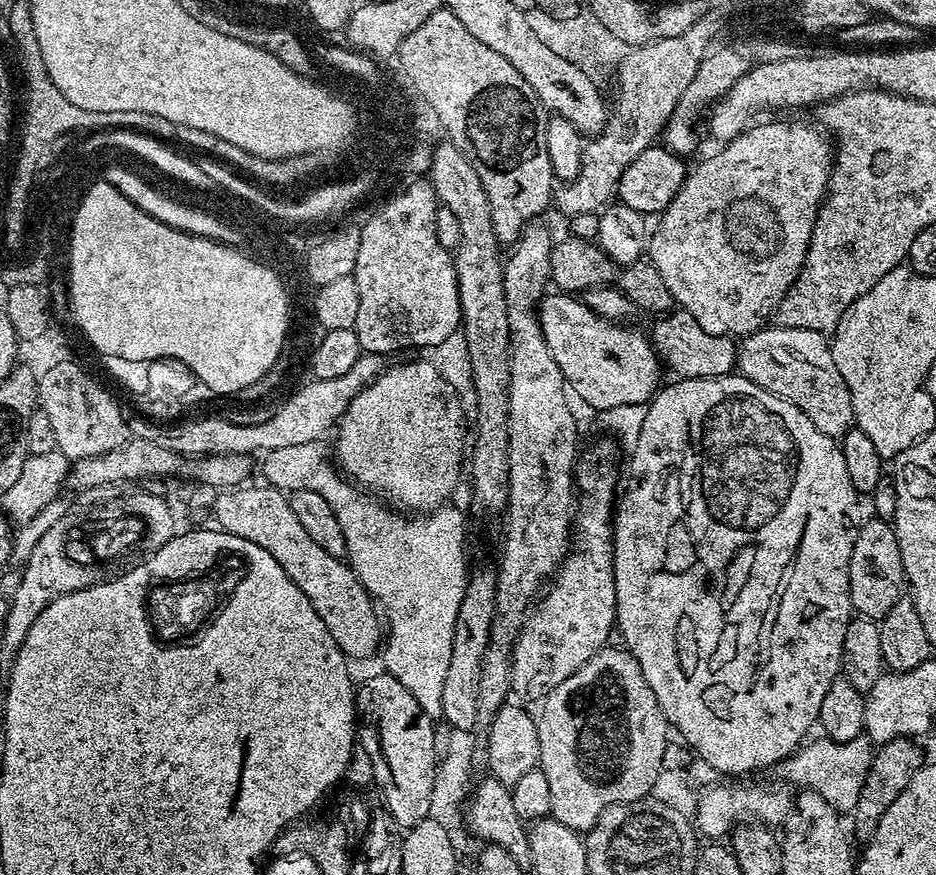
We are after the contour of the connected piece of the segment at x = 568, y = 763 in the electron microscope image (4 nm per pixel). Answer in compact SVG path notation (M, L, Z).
M605 646L594 653L587 662L578 666L570 678L558 682L554 690L550 690L548 695L543 697L540 708L540 716L535 717L536 729L538 730L538 750L540 751L539 768L546 774L546 783L550 785L550 806L552 811L550 816L562 822L562 826L574 829L577 832L587 832L594 826L594 822L606 810L615 804L629 804L635 800L645 799L655 789L656 783L660 781L664 764L664 751L668 748L668 732L670 725L668 719L662 714L658 706L658 698L654 698L654 690L650 690L650 682L646 682L646 674L642 674L642 666L632 656L631 652L623 646Z

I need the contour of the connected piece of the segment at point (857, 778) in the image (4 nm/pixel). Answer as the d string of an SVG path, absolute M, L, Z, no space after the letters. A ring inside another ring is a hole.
M867 735L850 739L849 742L838 742L825 736L818 740L807 741L796 752L790 754L785 760L781 760L776 771L781 779L789 780L806 787L809 791L822 795L828 805L839 813L851 813L855 811L858 798L861 797L861 788L865 782L865 775L871 771L872 754L874 746Z

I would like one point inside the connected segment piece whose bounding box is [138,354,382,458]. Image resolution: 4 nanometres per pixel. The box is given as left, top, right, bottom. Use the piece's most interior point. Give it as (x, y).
(315, 406)

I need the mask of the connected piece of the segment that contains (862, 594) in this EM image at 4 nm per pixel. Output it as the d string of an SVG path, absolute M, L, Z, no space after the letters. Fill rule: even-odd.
M865 519L860 525L860 533L854 542L854 550L850 554L848 573L853 609L861 616L879 622L884 619L890 606L898 602L898 598L905 591L906 581L895 527L887 520L871 519Z

